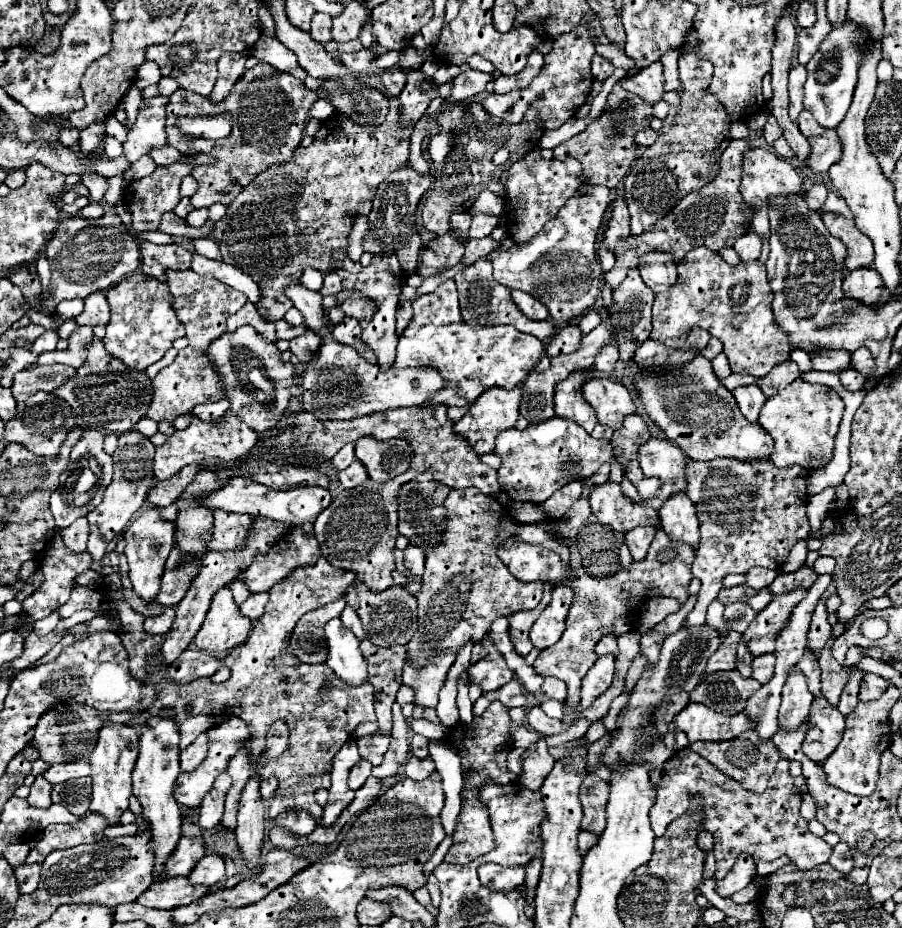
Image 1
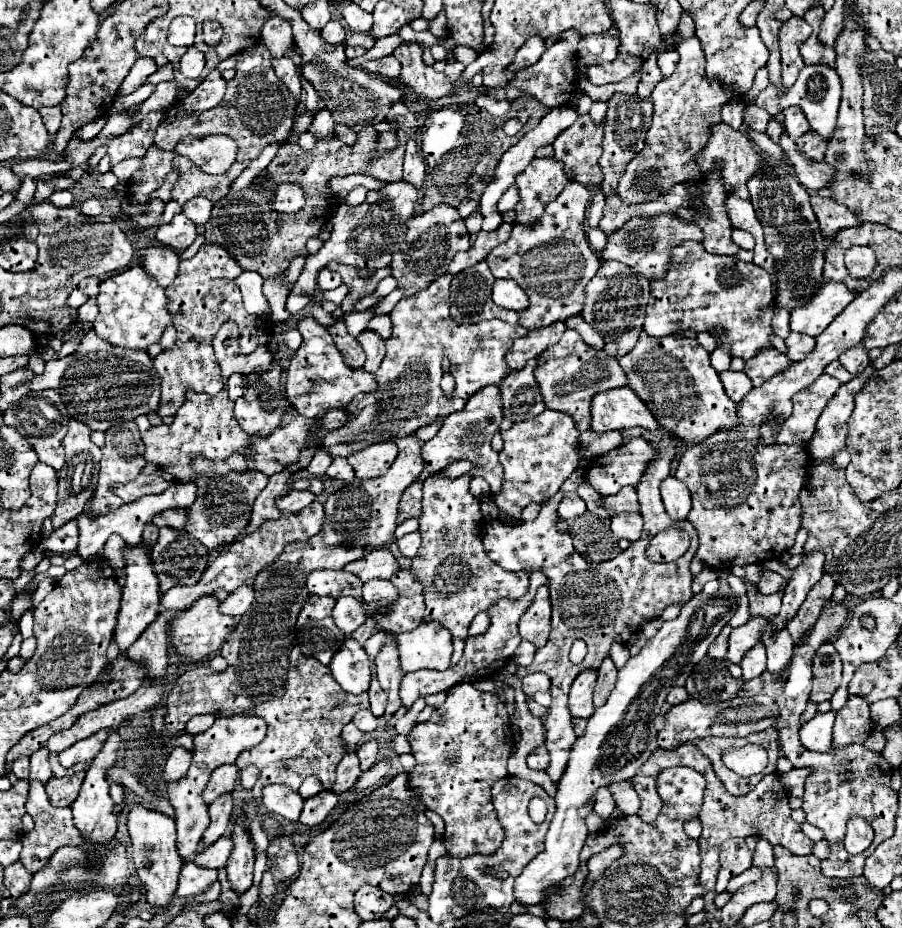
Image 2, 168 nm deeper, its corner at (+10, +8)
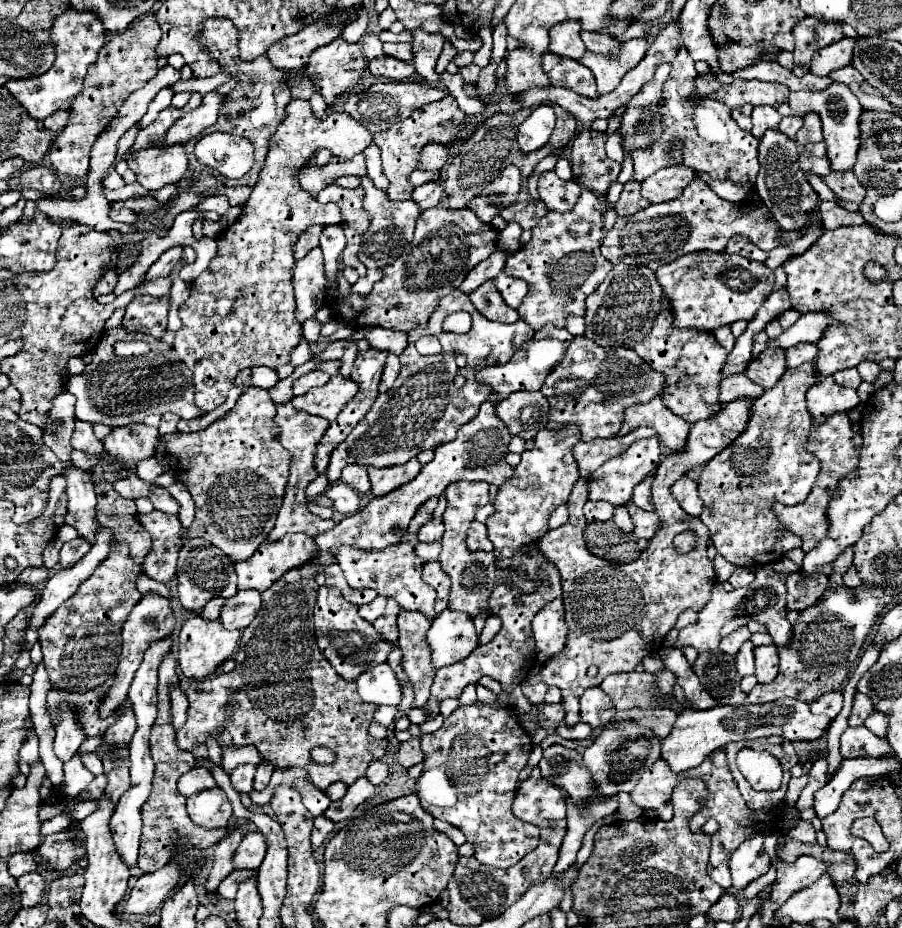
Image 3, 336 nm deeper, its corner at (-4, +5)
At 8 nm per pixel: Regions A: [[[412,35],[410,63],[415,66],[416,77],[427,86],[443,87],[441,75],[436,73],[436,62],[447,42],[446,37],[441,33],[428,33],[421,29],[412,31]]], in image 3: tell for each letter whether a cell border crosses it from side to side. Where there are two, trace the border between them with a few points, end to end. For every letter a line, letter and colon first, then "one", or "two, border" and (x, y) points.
A: one

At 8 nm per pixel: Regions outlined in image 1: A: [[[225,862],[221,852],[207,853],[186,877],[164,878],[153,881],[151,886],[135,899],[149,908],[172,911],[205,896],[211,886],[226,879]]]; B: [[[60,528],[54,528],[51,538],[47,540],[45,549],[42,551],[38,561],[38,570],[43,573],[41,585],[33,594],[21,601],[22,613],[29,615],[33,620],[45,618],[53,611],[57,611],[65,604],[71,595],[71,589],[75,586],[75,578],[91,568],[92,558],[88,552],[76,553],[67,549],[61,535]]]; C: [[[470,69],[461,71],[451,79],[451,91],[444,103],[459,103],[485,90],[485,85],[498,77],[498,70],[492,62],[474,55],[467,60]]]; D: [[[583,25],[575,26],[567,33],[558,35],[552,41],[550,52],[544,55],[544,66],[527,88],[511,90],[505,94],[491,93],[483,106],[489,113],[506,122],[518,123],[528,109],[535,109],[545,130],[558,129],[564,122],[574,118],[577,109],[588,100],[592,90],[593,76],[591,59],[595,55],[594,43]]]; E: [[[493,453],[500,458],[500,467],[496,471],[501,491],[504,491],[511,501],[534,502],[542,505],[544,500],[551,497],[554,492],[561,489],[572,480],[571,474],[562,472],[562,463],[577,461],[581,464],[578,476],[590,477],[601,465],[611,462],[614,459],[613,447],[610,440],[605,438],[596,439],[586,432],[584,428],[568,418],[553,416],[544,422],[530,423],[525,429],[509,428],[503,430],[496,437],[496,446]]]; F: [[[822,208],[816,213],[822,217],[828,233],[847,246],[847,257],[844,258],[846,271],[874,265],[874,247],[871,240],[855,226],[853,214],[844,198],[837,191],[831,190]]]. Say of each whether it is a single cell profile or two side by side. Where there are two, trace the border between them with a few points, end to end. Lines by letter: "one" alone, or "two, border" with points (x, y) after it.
A: two, border (186, 876), (186, 879), (192, 884), (209, 887)
B: one
C: two, border (470, 69), (479, 69), (489, 73), (494, 78)
D: one
E: one
F: two, border (821, 216), (825, 212), (832, 211), (843, 214), (851, 219)

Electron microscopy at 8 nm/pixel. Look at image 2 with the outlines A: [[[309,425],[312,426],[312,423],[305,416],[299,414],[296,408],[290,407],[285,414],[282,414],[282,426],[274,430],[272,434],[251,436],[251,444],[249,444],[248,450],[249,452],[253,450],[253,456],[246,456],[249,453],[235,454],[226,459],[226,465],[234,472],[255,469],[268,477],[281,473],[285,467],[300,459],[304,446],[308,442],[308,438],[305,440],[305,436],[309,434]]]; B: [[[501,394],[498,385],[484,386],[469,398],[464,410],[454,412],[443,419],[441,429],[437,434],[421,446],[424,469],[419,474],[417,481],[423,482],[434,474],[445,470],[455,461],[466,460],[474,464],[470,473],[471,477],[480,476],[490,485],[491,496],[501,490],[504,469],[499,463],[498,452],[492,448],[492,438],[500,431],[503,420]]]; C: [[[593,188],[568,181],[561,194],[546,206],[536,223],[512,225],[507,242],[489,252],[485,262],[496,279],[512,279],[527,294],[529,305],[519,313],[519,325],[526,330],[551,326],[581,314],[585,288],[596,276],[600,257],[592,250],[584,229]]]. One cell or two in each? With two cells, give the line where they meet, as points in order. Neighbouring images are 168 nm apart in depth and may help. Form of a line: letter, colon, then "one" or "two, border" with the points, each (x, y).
A: one
B: one
C: one

